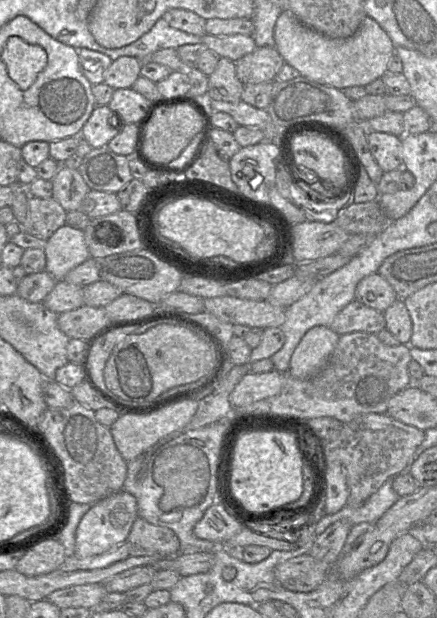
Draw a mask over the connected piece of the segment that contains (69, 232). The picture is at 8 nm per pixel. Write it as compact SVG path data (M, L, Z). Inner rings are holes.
M69 225L60 227L47 241L44 248L46 271L62 281L72 269L90 258L84 231Z

